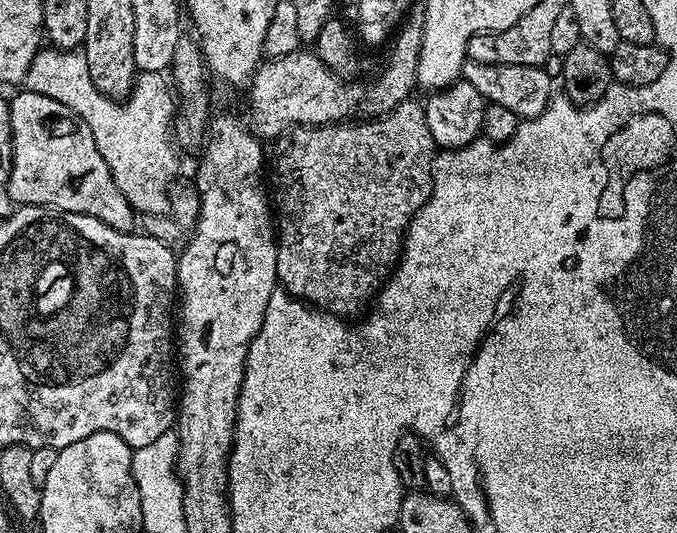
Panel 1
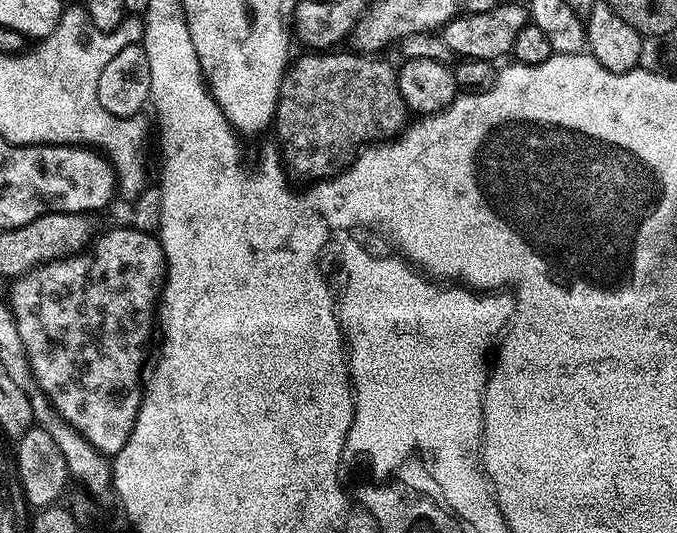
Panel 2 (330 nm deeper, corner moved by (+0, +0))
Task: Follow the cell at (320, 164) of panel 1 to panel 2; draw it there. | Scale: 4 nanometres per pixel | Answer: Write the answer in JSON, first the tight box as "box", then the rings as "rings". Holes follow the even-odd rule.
{"box":[274,50,410,181],"rings":[[[312,50],[308,56],[291,61],[280,83],[280,97],[276,103],[274,129],[284,143],[282,159],[293,173],[305,176],[305,181],[326,180],[344,171],[352,163],[358,149],[369,142],[391,140],[404,131],[410,120],[402,90],[398,86],[398,72],[384,60],[375,60],[375,55],[359,56],[344,50]]]}

